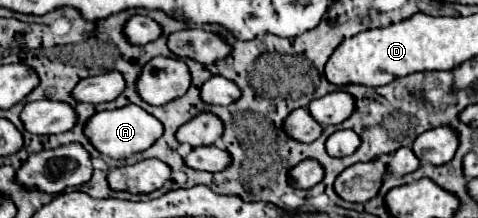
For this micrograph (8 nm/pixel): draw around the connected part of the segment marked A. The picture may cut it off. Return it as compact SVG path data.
M126 105L126 107L114 109L114 111L100 111L86 125L86 135L90 137L92 145L100 153L104 153L112 159L126 159L138 151L148 149L162 133L164 133L164 125L154 115L150 115L148 111L144 111L138 105Z

